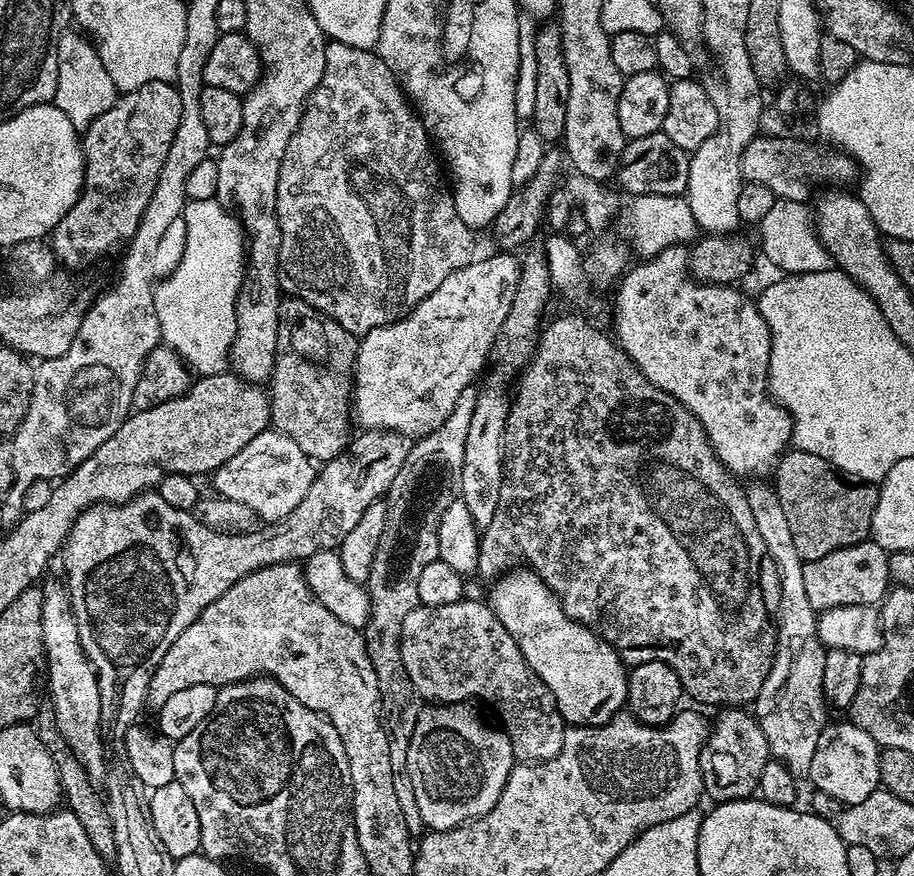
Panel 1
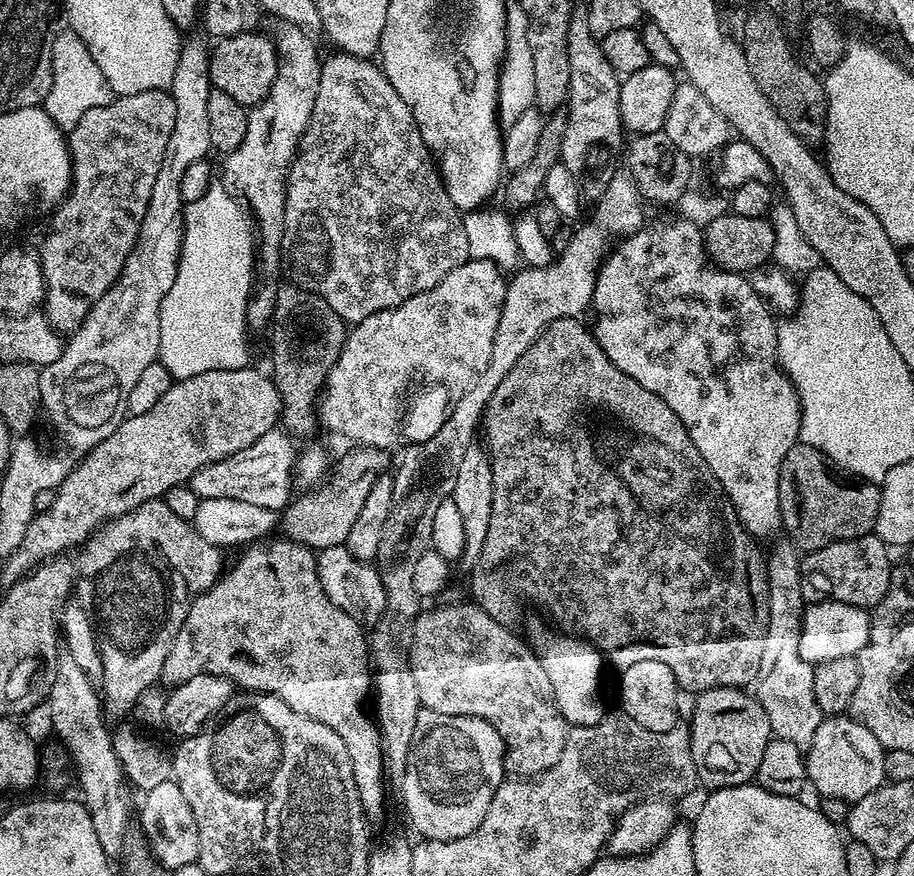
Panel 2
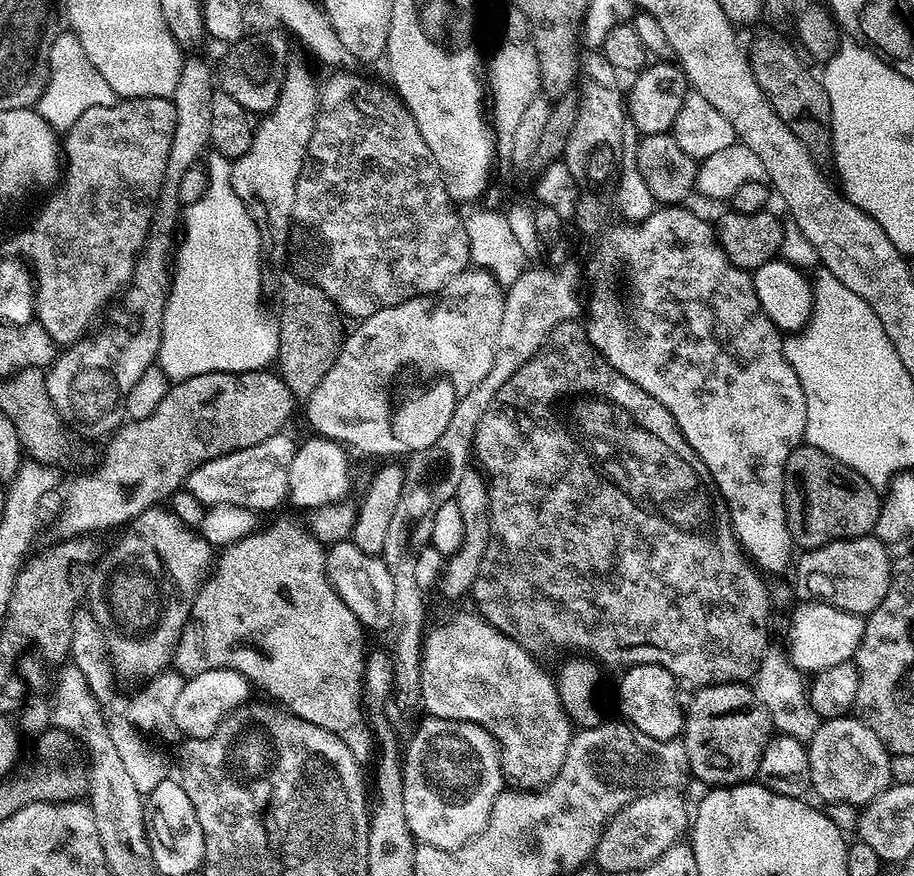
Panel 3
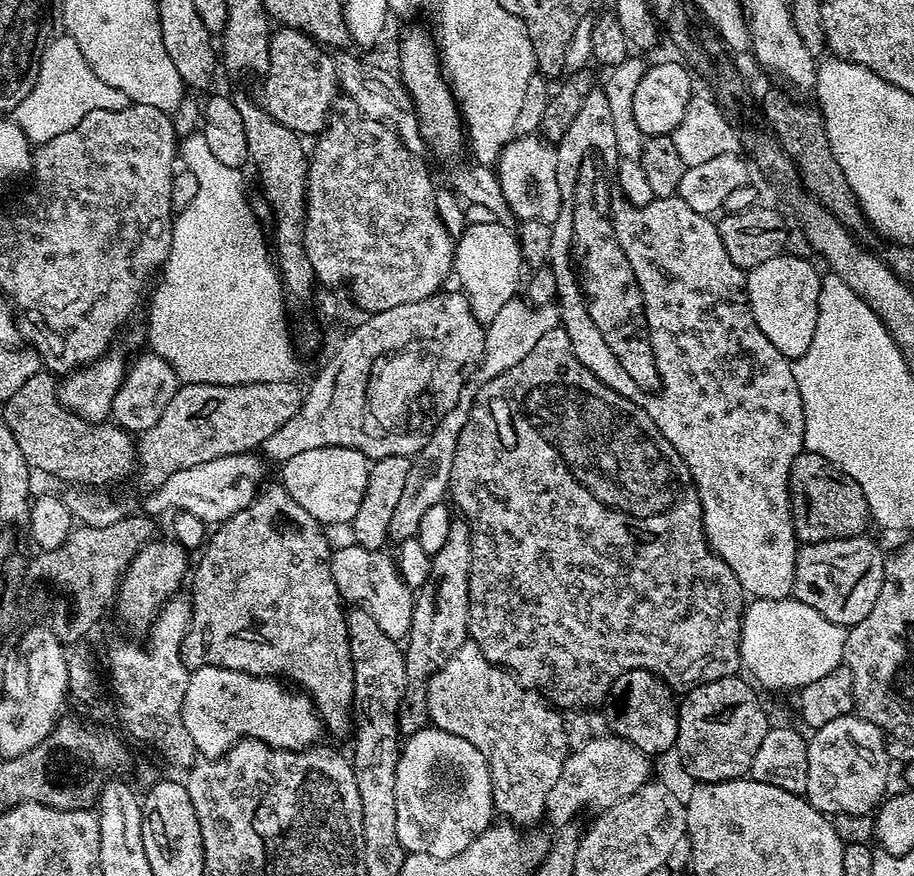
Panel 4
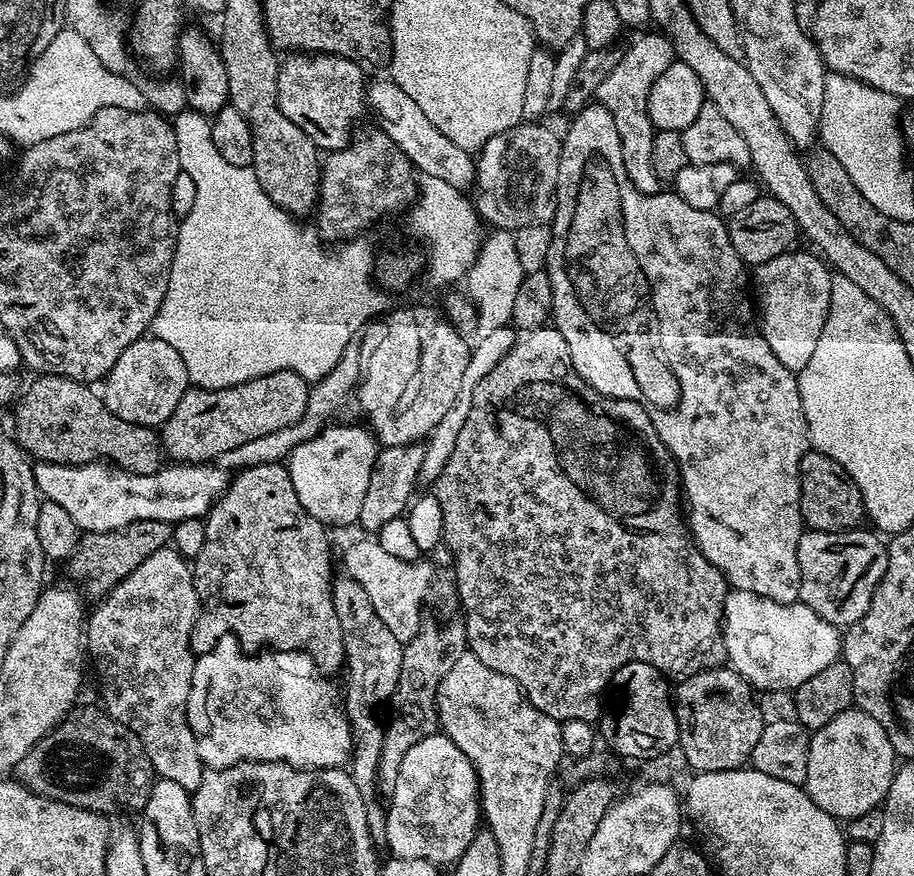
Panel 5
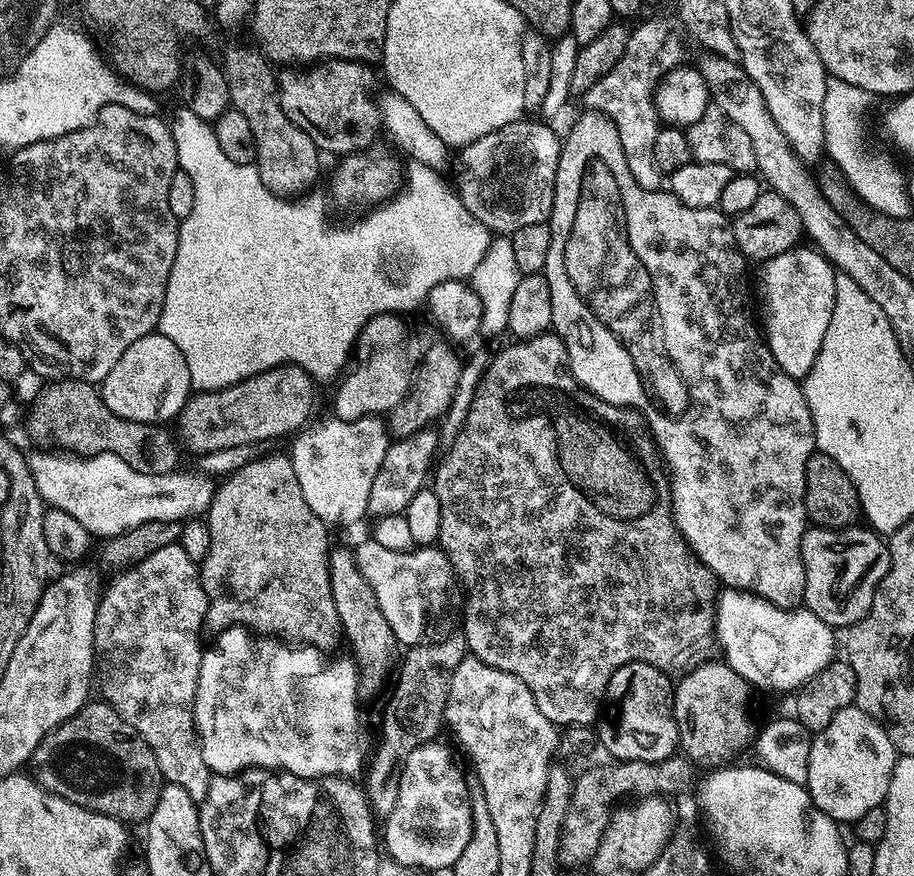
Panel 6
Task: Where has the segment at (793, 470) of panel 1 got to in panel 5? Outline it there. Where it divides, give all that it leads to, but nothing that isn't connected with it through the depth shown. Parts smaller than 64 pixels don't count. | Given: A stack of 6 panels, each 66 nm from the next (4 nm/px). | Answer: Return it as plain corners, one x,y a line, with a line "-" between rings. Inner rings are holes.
810,450
800,463
800,516
814,532
850,532
865,523
864,499
850,474
834,458

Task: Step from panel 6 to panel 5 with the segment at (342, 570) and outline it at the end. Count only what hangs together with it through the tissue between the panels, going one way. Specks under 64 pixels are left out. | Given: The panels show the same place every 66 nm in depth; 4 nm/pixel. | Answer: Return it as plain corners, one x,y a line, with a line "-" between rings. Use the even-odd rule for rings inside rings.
340,574
333,579
332,601
334,612
338,614
338,622
342,626
346,673
348,672
349,680
348,692
346,688
346,711
348,724
352,727
353,756
350,771
354,786
358,786
364,799
370,834
373,841
380,842
388,834
388,813
385,805
380,805
376,801
386,724
376,711
391,701
398,686
398,678
402,674
404,645
398,642
398,638
394,638
394,634
390,634
390,626
386,626
386,622
378,618
378,610
374,610
370,594
366,594
366,590
353,576

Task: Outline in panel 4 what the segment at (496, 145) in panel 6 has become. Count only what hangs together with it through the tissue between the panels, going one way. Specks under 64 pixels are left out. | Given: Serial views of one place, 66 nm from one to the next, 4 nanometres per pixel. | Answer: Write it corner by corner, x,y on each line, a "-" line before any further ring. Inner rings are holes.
520,134
509,140
494,165
502,192
517,221
541,220
552,224
560,213
558,186
558,154
549,141
536,134

